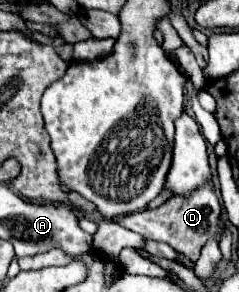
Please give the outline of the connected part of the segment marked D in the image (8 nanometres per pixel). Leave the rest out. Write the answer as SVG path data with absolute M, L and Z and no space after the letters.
M209 180L201 188L191 192L189 196L173 196L155 210L143 210L143 212L121 216L121 218L117 218L117 224L141 234L143 238L165 242L165 244L173 246L179 254L183 254L191 262L195 262L199 258L203 244L219 232L219 226L217 226L219 214L221 214L221 204L215 194L213 182Z

